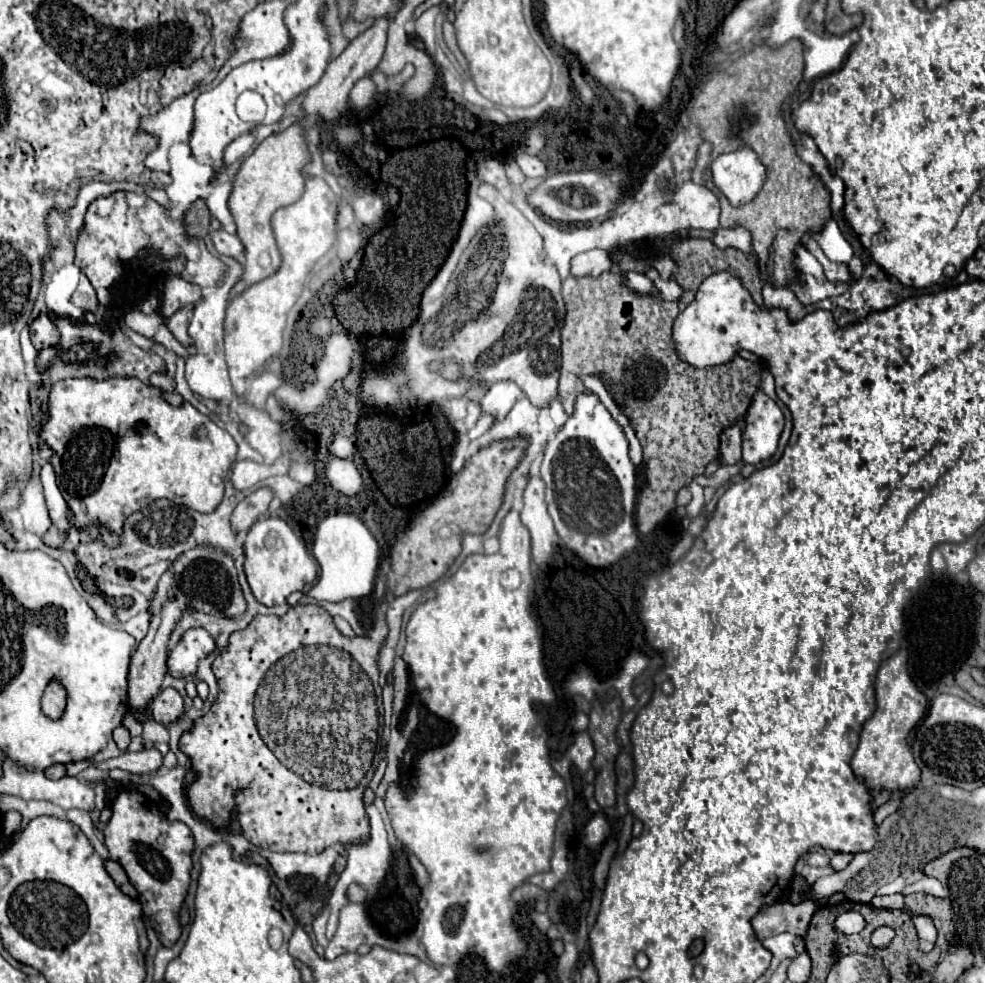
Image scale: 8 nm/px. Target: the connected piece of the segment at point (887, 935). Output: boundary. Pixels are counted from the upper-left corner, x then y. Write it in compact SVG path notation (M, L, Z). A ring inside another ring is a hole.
M877 928L871 936L871 942L875 948L885 948L891 940L895 938L895 930L893 928Z

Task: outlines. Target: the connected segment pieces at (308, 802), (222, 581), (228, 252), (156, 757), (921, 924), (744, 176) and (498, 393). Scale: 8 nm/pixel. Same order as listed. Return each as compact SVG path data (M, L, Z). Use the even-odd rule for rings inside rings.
M297 604L287 614L283 616L255 616L253 622L237 630L229 636L227 648L219 652L219 656L213 660L213 674L219 684L219 696L213 702L211 710L205 716L199 716L193 722L193 728L187 730L181 738L179 744L185 742L199 742L203 748L191 754L191 764L197 774L195 782L189 784L187 788L187 800L191 810L203 818L209 820L215 828L227 828L231 818L237 818L241 824L241 830L245 838L261 846L263 850L273 850L273 852L307 852L307 854L317 854L325 846L331 844L353 844L357 840L363 840L369 834L369 820L365 816L363 808L363 790L369 784L369 772L361 780L359 786L349 788L349 790L337 790L343 796L333 796L333 790L329 788L317 788L311 784L305 784L297 774L289 772L275 756L273 752L265 746L265 742L259 738L255 720L253 720L253 700L255 700L255 690L257 684L261 682L263 674L269 670L271 664L275 664L281 656L297 650L299 646L309 646L309 644L329 644L335 648L341 648L349 652L365 672L373 672L373 686L375 692L381 692L379 686L379 652L385 644L385 638L389 634L387 622L385 622L385 612L381 606L377 606L377 622L371 626L371 632L367 630L365 636L355 636L355 638L345 638L333 622L327 622L327 610L315 604Z
M199 544L193 550L183 552L161 576L155 596L151 600L151 626L147 636L139 642L129 666L129 704L131 708L145 710L149 700L161 690L167 674L169 638L183 612L201 612L207 616L237 616L245 612L245 600L237 582L237 570L233 558L223 550Z
M221 228L221 230L211 232L211 240L213 240L213 246L215 246L217 252L221 252L221 254L225 254L225 256L233 256L235 260L241 258L243 244L241 244L241 240L239 240L235 234L229 234L229 232L225 232L225 230Z
M147 748L141 752L123 752L119 758L112 758L107 762L101 762L101 768L112 770L121 768L133 774L143 774L143 772L153 772L163 764L163 756L155 748Z
M917 916L913 922L917 928L917 936L919 936L919 948L923 952L931 952L937 940L937 930L933 926L933 920L929 916Z
M739 148L717 158L715 186L727 196L733 206L743 206L751 202L759 194L763 178L765 168L751 148Z
M505 380L495 382L489 386L485 396L481 398L481 414L495 416L495 422L503 422L513 404L523 396L523 392L517 388L517 384Z

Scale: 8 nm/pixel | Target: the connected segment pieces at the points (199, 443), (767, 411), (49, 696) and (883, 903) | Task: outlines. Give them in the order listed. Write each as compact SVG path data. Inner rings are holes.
M89 378L59 380L49 390L49 420L43 426L43 438L55 450L55 456L51 458L51 462L57 472L57 484L61 488L61 494L75 514L75 526L83 528L89 524L105 524L113 532L121 530L125 516L129 516L131 512L137 512L143 506L160 499L168 499L175 504L187 504L189 508L193 508L197 512L213 512L213 508L217 508L217 504L221 502L223 488L225 488L225 476L237 456L237 444L231 438L231 434L221 430L215 422L211 422L209 416L201 414L195 406L191 406L187 402L183 402L179 408L171 406L165 400L161 400L160 389L145 385L137 378L113 378L113 380L105 380L105 382L95 382Z
M761 390L753 396L743 428L743 462L757 464L775 454L783 430L781 408Z
M51 682L43 694L43 712L49 718L59 718L63 714L65 708L65 690L61 688L61 684Z
M902 894L891 896L875 896L871 900L871 906L875 908L900 909L905 910L904 897Z

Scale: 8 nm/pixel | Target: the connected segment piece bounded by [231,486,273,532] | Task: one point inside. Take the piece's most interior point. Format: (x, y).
(251, 507)

